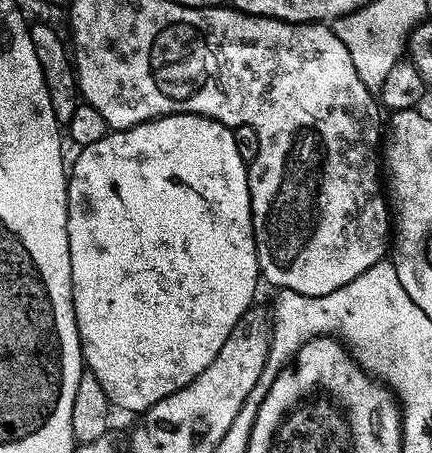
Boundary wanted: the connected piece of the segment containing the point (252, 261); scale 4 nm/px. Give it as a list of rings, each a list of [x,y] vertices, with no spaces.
[[[164,115],[162,119],[150,119],[148,123],[131,127],[128,131],[108,130],[101,141],[93,141],[93,145],[82,148],[75,164],[70,164],[67,222],[73,226],[67,236],[71,254],[71,300],[86,370],[101,381],[101,389],[105,389],[105,397],[109,397],[112,408],[142,413],[157,405],[157,401],[192,383],[202,371],[209,369],[213,357],[221,353],[225,337],[233,333],[233,325],[237,325],[237,321],[241,321],[243,314],[256,302],[255,286],[261,283],[261,276],[255,234],[251,228],[248,164],[245,159],[243,163],[235,135],[232,128],[204,115]]]

